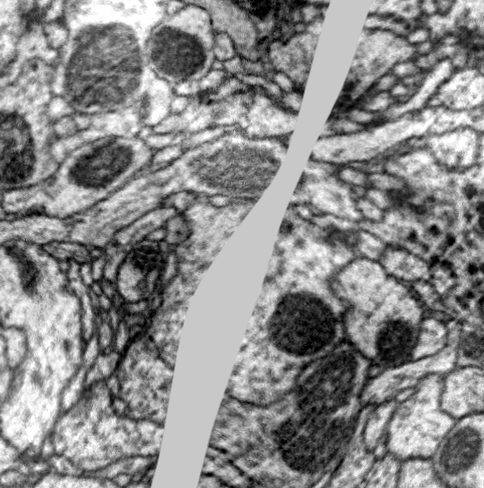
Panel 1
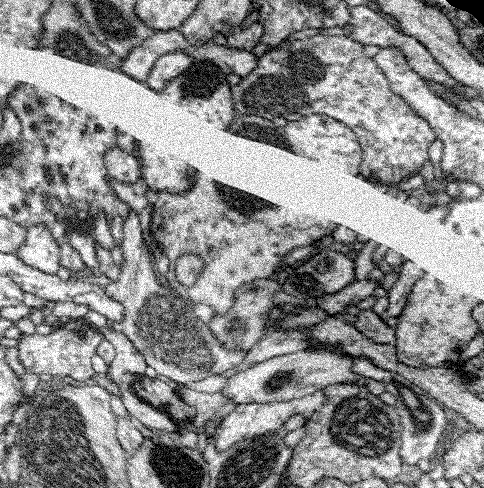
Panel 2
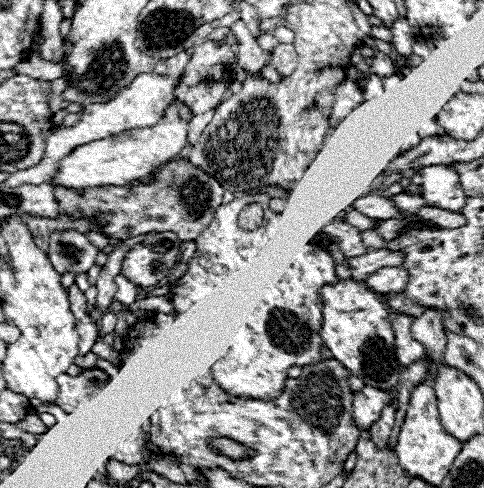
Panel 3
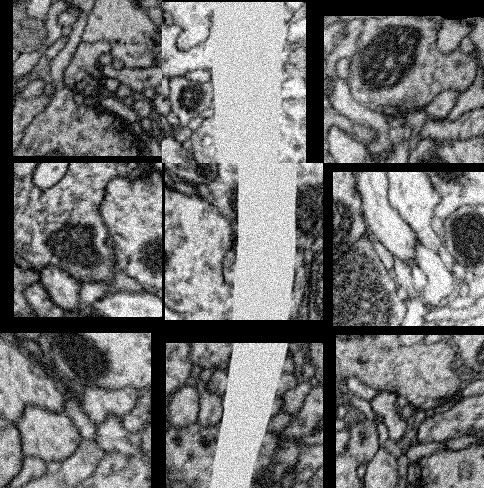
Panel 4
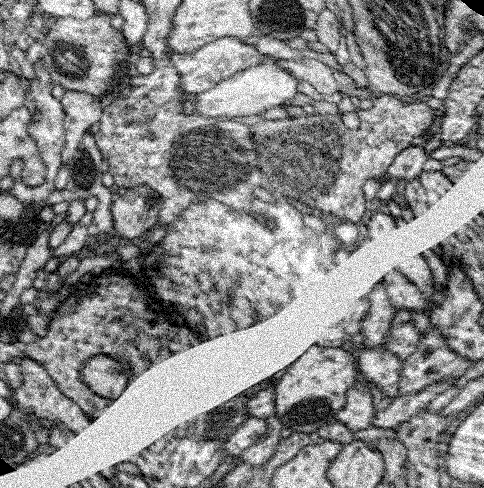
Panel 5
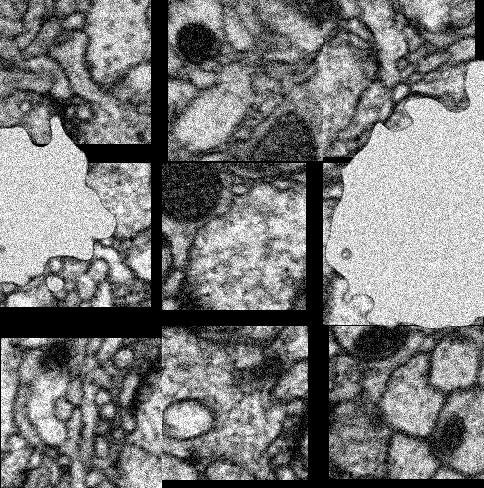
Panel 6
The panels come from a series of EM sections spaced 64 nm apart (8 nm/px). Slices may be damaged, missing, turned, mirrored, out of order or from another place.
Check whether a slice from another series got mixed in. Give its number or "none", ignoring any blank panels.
none

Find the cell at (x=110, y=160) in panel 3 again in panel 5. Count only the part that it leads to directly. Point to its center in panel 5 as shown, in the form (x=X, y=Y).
(x=261, y=87)

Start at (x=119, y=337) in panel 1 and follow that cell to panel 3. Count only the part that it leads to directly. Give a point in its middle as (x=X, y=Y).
(x=127, y=290)

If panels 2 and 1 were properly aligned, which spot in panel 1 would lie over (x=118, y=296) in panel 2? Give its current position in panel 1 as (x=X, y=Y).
(x=336, y=162)

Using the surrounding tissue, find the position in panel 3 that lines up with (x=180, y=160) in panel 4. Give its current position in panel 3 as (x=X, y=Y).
(x=145, y=248)

